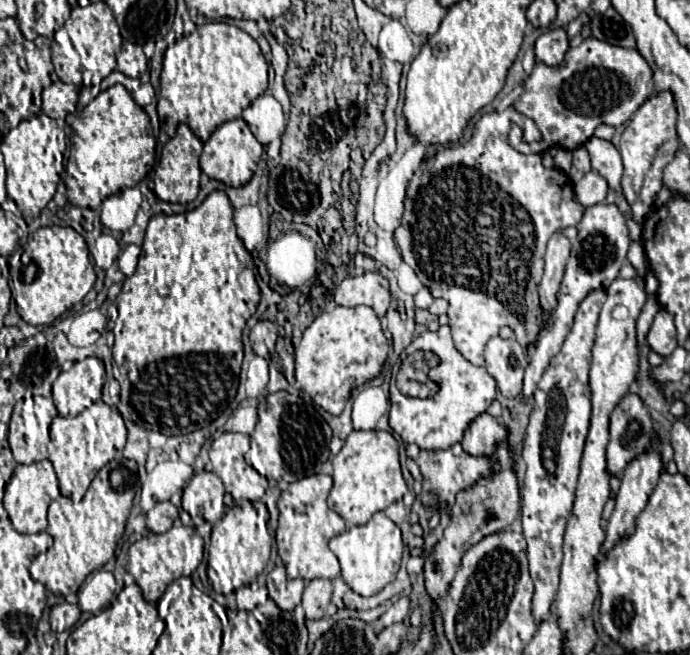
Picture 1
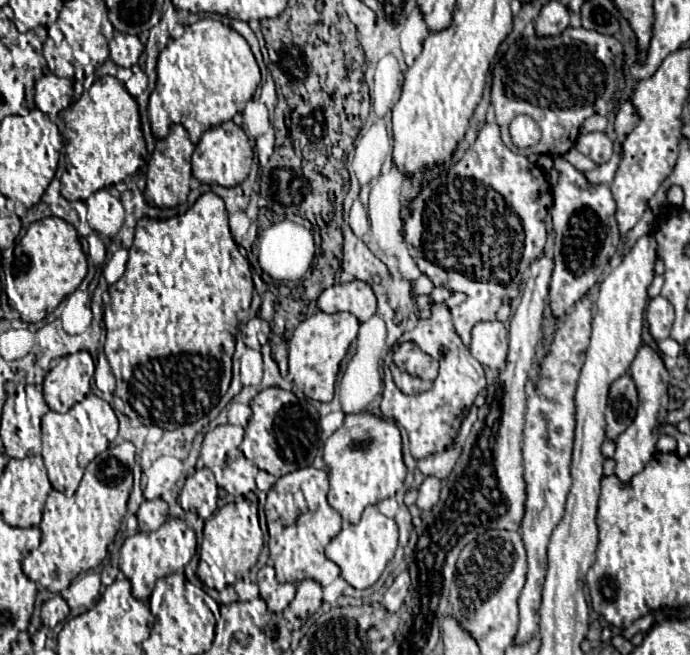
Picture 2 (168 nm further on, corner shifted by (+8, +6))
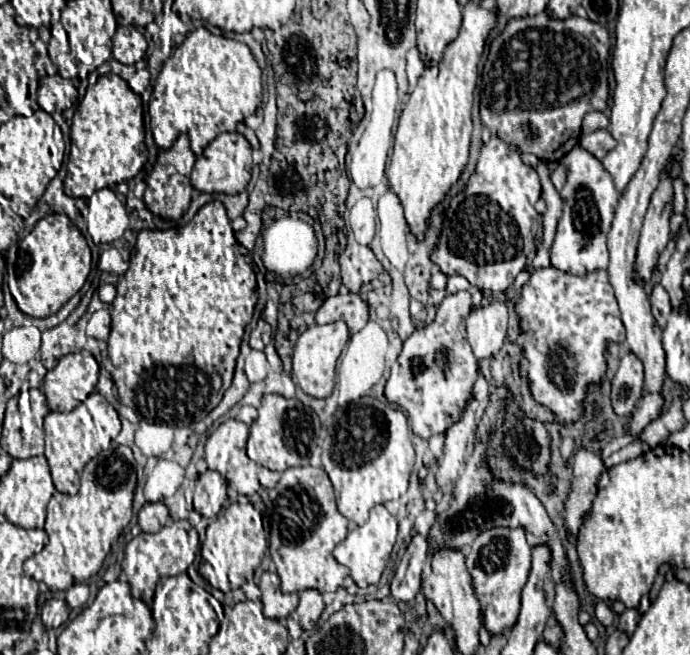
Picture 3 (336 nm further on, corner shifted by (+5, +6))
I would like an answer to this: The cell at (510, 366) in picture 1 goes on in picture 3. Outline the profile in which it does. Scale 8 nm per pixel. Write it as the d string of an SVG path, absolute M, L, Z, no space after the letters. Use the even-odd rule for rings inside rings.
M491 301L487 307L471 309L467 315L467 337L477 359L491 359L499 353L507 331L507 305Z

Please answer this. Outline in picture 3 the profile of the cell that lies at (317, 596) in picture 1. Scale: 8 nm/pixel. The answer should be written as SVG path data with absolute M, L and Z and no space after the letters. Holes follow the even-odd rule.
M307 589L307 591L299 593L297 615L299 615L299 623L303 629L313 629L317 619L321 617L323 609L325 609L325 603L317 589Z

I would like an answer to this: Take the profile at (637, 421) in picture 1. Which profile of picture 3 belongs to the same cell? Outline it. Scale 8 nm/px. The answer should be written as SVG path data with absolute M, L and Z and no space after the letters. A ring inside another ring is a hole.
M625 351L611 383L611 403L617 415L631 415L643 391L643 365L635 353Z

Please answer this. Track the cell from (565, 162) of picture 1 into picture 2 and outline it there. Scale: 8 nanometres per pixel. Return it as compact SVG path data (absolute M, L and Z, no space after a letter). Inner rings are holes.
M564 157L554 159L554 169L558 171L558 183L552 189L554 205L554 273L550 283L550 315L552 319L560 319L568 313L568 309L580 301L588 289L596 285L600 275L604 273L610 257L618 247L618 225L614 219L614 199L606 185L590 185L584 175L570 165Z

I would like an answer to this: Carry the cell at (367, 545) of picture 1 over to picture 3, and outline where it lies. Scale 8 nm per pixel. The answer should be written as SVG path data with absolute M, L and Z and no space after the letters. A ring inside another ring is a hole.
M375 505L371 509L371 517L365 525L357 525L353 521L349 520L349 532L345 541L339 543L333 551L335 559L349 567L351 571L351 577L355 579L355 583L359 587L369 587L369 585L375 585L379 583L381 579L381 573L389 561L389 555L391 555L391 549L395 545L395 539L397 539L397 519L383 507L383 505Z

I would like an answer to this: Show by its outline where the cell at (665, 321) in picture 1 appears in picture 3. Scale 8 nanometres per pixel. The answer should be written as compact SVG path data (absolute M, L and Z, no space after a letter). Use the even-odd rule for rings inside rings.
M655 285L653 287L653 293L651 293L651 309L653 309L653 317L655 321L665 327L667 323L667 315L671 313L671 303L669 303L669 295L667 291L661 287L661 285Z

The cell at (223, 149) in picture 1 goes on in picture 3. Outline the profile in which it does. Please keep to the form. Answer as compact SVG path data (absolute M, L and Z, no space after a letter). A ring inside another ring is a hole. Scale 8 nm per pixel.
M221 133L219 137L215 137L207 145L203 155L195 161L195 167L191 171L191 185L203 193L235 195L245 191L249 179L251 179L251 145L239 133Z

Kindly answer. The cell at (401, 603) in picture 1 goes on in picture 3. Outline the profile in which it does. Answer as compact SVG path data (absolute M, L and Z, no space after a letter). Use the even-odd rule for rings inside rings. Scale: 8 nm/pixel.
M415 535L395 571L391 581L391 597L397 601L411 601L421 591L421 573L425 569L429 557L427 539L423 535Z

